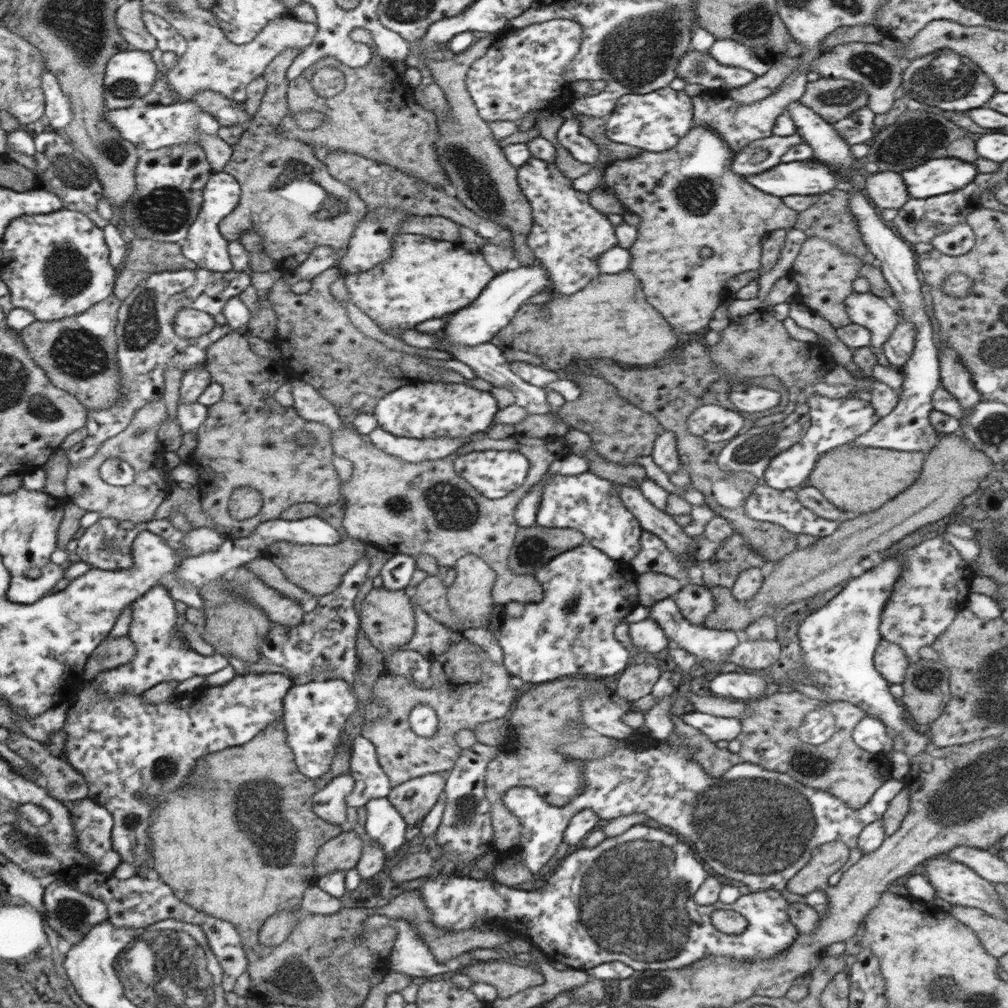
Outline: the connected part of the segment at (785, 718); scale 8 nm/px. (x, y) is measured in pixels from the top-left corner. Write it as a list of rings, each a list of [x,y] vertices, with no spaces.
[[[782,690],[780,694],[766,695],[762,700],[750,700],[747,706],[754,714],[741,720],[741,734],[736,739],[741,744],[738,756],[742,762],[787,774],[807,787],[829,792],[853,809],[862,808],[888,778],[884,754],[868,752],[854,743],[854,728],[867,715],[858,706],[836,701],[836,730],[827,742],[819,745],[802,742],[797,737],[797,728],[809,712],[818,708],[818,699],[797,690]]]

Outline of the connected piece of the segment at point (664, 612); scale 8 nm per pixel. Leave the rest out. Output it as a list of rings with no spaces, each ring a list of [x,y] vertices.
[[[671,596],[665,600],[660,600],[658,604],[650,608],[650,619],[655,621],[669,637],[670,643],[678,649],[682,649],[696,656],[697,666],[704,665],[707,672],[717,673],[727,669],[728,666],[725,658],[735,648],[738,643],[738,638],[735,631],[730,630],[712,630],[706,627],[694,627],[688,620],[683,618],[679,607],[676,605],[674,598]]]

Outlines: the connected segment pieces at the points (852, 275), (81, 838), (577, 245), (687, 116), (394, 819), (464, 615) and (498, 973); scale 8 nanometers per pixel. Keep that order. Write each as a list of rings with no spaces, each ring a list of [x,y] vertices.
[[[810,237],[802,246],[788,276],[799,286],[797,299],[835,328],[849,325],[845,300],[854,292],[853,282],[860,274],[863,262],[857,255],[845,253],[836,244],[820,237]]]
[[[88,798],[72,801],[69,807],[76,825],[78,851],[92,859],[98,876],[112,876],[123,860],[112,846],[112,815]]]
[[[531,157],[518,168],[519,188],[533,209],[532,228],[527,244],[537,262],[546,268],[550,290],[562,295],[582,290],[594,277],[601,274],[599,257],[619,243],[610,220],[590,204],[590,194],[578,192],[558,170],[556,164]]]
[[[669,86],[654,92],[624,93],[616,101],[605,128],[614,143],[634,146],[649,152],[665,152],[673,148],[693,128],[692,97]]]
[[[387,797],[372,798],[366,802],[365,807],[365,829],[370,840],[380,844],[384,854],[394,860],[400,855],[400,846],[410,841],[406,838],[404,817]]]
[[[466,554],[460,557],[454,568],[457,577],[454,584],[447,588],[447,600],[451,604],[455,615],[462,619],[466,628],[488,628],[491,621],[488,615],[494,608],[491,590],[496,579],[495,572],[484,559],[476,554]]]
[[[509,960],[475,962],[462,969],[474,983],[492,983],[500,999],[514,996],[518,992],[544,983],[544,976],[533,965],[518,966]]]

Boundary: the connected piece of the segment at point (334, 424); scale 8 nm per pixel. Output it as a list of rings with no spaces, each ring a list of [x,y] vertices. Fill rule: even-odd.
[[[294,381],[293,383],[293,407],[298,415],[306,420],[316,421],[330,427],[332,433],[342,429],[345,423],[337,415],[334,405],[328,399],[323,398],[319,391],[306,381]]]

